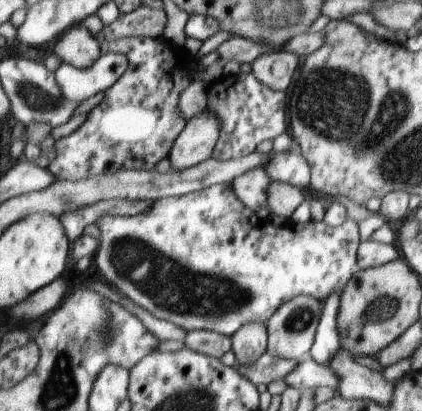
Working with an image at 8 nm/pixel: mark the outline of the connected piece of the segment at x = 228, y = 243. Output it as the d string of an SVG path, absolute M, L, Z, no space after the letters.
M225 183L211 185L186 195L155 199L146 211L130 217L116 215L104 215L102 217L100 215L100 219L94 225L100 231L100 239L99 246L91 258L92 262L120 296L127 297L132 303L136 303L136 305L148 311L150 315L170 321L170 323L174 323L186 332L206 330L225 336L236 333L246 323L264 324L272 317L273 312L278 307L281 307L284 302L288 302L289 299L296 298L297 295L310 295L314 299L322 299L324 302L324 299L332 295L334 291L339 292L354 274L357 247L360 245L357 224L352 221L346 220L338 226L330 226L323 221L314 222L309 219L301 224L289 222L283 227L275 227L268 219L262 221L252 210L244 207L237 195L234 195L232 184Z

